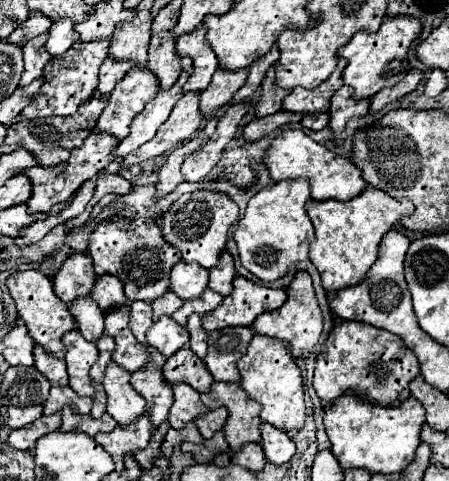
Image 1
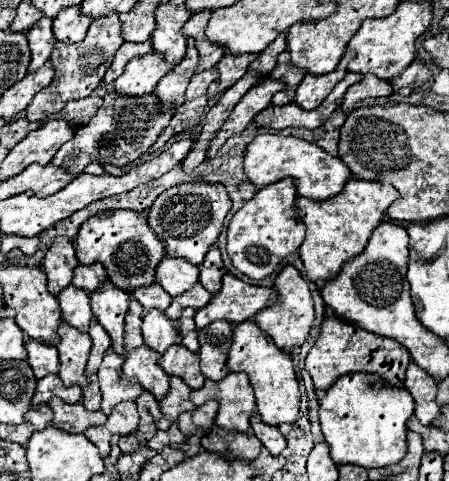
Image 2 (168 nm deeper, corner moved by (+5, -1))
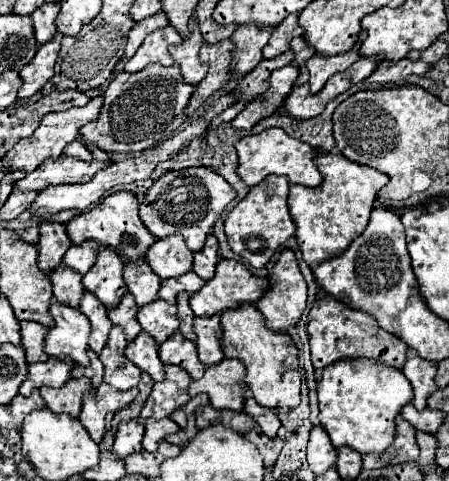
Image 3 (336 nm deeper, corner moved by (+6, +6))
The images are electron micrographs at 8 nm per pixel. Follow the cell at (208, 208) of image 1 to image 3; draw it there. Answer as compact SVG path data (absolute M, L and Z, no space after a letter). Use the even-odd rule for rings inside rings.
M188 167L180 171L166 171L148 191L140 203L140 219L154 237L166 237L180 233L192 251L202 249L206 233L224 211L224 207L236 197L236 191L220 175L206 167Z

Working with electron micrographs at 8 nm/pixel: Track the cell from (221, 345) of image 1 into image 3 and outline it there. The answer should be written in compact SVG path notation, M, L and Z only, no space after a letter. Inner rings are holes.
M220 315L214 317L196 317L194 319L194 331L196 331L196 349L198 349L198 359L208 367L216 365L224 359L222 347L220 347L220 337L222 337L222 327L220 327Z

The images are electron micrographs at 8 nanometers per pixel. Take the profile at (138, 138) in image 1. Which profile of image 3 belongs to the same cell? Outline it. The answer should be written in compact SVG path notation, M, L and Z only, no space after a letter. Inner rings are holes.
M192 17L188 25L190 25L190 31L192 31L190 37L184 39L180 45L172 45L170 53L172 53L174 61L180 65L184 81L190 83L190 85L198 85L206 77L206 63L202 63L200 57L198 57L200 47L204 45L204 37L198 29L196 17Z

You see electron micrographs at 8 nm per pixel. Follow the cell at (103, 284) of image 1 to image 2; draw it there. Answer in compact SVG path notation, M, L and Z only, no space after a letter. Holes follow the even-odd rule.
M95 262L91 266L77 266L75 276L73 276L73 286L85 290L85 292L95 292L101 288L101 284L107 280L107 272L103 264Z

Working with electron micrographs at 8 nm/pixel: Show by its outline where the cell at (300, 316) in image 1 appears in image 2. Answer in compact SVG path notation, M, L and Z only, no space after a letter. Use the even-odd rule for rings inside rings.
M285 266L279 272L279 276L275 280L275 290L279 294L277 302L273 306L265 308L263 312L259 312L253 320L263 332L267 332L273 338L277 348L291 352L295 346L303 346L303 342L307 342L307 338L309 338L309 330L313 326L313 320L315 320L311 292L309 292L305 278L301 276L301 272L295 266Z

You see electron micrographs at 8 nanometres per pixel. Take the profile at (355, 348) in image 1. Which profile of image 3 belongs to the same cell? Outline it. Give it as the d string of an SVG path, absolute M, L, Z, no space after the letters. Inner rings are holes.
M326 295L322 299L316 299L308 313L308 335L310 335L310 349L312 349L312 363L316 369L324 369L340 359L352 359L352 357L368 357L382 361L386 365L402 369L406 361L408 347L388 331L384 331L378 321L374 321L366 311L350 309L346 303L336 301L334 297Z

